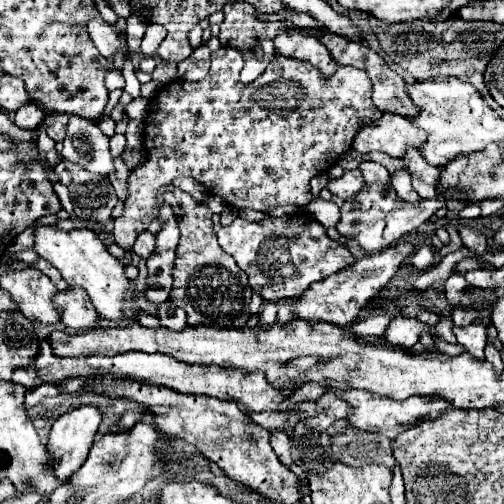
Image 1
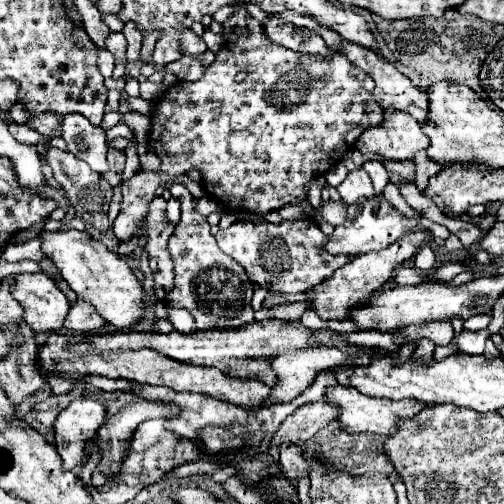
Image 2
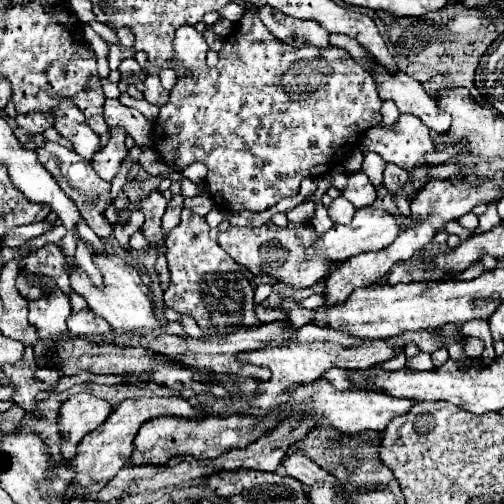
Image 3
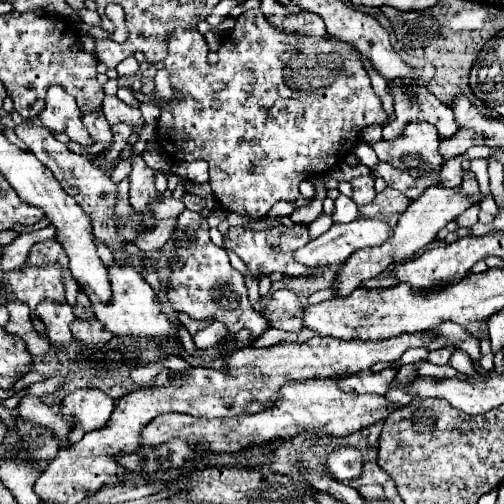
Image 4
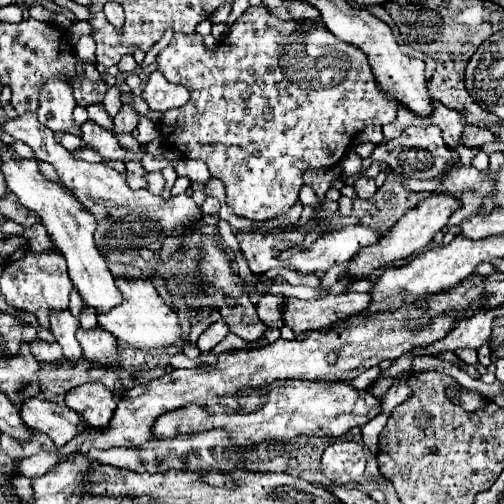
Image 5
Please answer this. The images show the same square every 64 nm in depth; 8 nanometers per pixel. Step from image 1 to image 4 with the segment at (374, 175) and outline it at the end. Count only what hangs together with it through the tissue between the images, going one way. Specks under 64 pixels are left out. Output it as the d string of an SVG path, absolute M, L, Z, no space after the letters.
M360 142L360 144L356 146L356 154L358 154L360 162L370 168L370 174L374 174L374 172L376 172L376 166L378 166L378 162L380 162L378 156L376 156L376 152L374 152L366 142Z

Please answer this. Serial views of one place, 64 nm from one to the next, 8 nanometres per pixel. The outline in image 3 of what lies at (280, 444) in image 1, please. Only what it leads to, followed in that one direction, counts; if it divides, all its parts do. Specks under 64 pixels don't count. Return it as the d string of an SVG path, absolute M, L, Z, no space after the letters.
M304 452L286 454L280 466L282 466L280 472L294 476L296 480L300 480L306 486L312 486L316 480L328 480L330 478L330 474L324 472L318 464L314 464L308 456L304 456Z

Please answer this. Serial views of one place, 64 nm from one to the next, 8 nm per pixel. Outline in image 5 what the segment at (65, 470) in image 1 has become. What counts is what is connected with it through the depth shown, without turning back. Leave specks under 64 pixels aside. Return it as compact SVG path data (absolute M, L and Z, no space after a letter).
M88 382L78 388L72 388L66 394L66 406L76 410L84 424L90 428L106 428L110 418L114 416L116 400L112 392L100 382Z

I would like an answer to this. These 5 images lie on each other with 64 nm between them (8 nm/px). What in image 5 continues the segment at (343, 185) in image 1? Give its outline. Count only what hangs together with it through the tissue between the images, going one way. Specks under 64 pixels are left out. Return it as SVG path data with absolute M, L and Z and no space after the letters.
M360 176L356 182L354 182L354 190L356 190L356 196L360 200L368 200L374 196L376 192L376 182L374 178L368 178L368 176Z

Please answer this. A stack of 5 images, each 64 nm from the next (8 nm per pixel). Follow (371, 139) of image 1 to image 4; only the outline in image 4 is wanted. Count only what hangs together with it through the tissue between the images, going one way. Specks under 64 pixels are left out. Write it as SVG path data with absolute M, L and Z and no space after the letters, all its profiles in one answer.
M408 122L398 138L380 140L370 146L382 162L388 162L398 170L406 170L414 178L440 170L444 162L438 154L440 136L436 126L424 122Z

